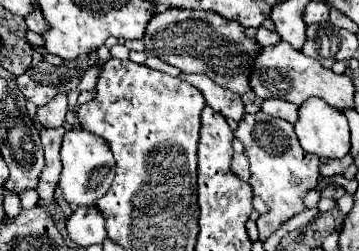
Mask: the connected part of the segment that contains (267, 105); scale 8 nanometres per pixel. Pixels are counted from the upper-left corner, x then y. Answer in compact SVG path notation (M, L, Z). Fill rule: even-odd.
M277 98L265 100L261 104L261 110L267 112L269 116L279 116L291 124L295 124L295 120L297 120L297 106L291 102L285 102L285 100L277 100Z

